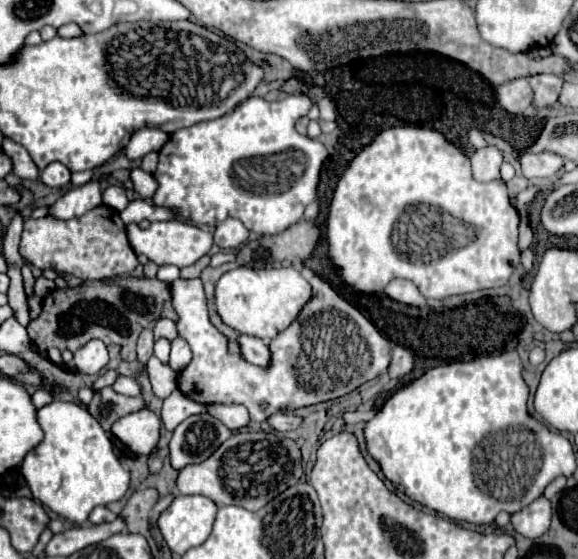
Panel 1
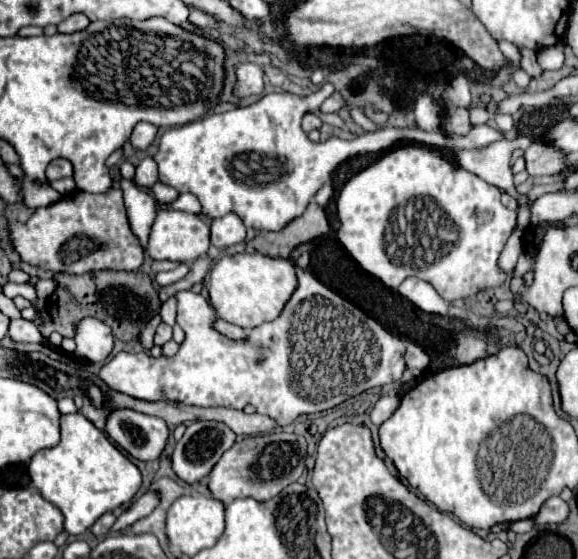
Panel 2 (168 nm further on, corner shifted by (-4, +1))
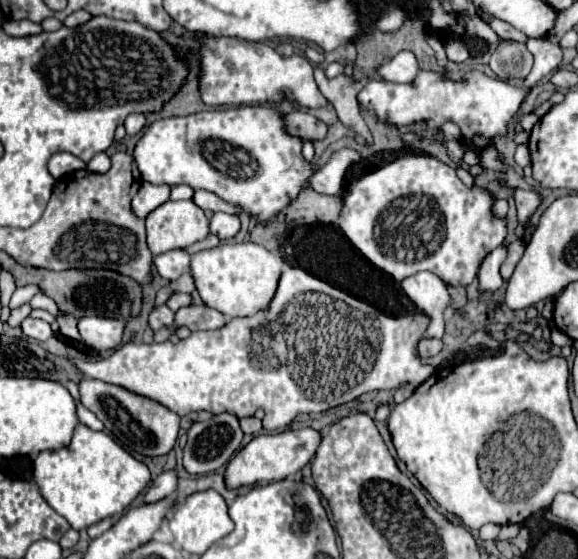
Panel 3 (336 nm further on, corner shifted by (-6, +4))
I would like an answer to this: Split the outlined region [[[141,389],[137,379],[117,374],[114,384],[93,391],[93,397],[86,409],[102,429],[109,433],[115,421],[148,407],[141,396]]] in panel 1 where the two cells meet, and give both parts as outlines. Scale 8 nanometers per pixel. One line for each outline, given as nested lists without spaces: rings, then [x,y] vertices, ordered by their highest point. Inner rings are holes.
[[[117,374],[117,378],[114,384],[110,385],[115,392],[120,393],[120,395],[125,396],[141,396],[141,385],[137,383],[137,379],[130,377],[129,375]]]
[[[108,386],[99,389],[99,391],[93,391],[93,397],[87,404],[86,409],[101,425],[102,429],[109,433],[115,421],[121,419],[124,415],[136,413],[147,407],[143,396],[120,395],[111,386]]]

